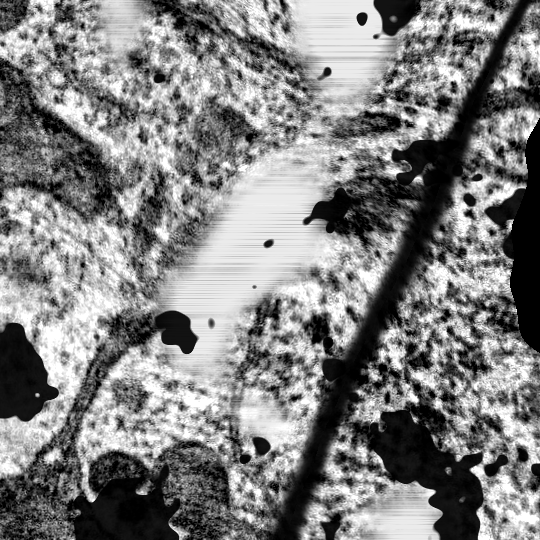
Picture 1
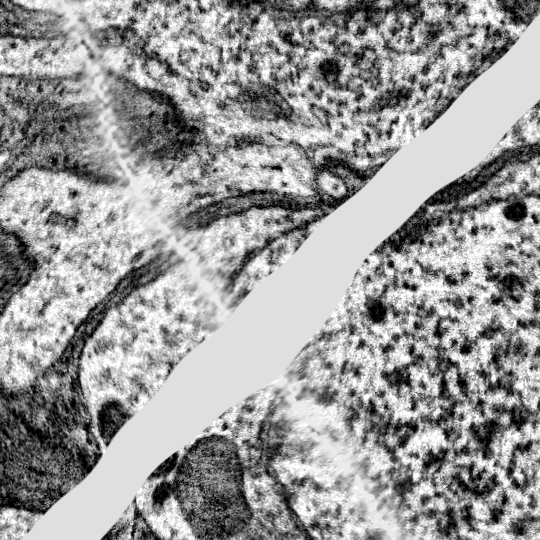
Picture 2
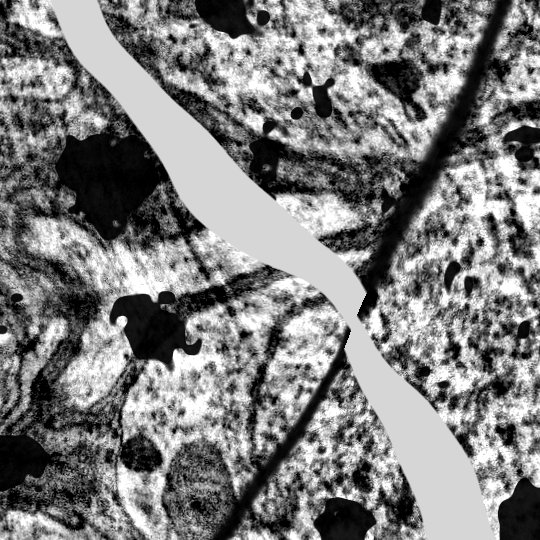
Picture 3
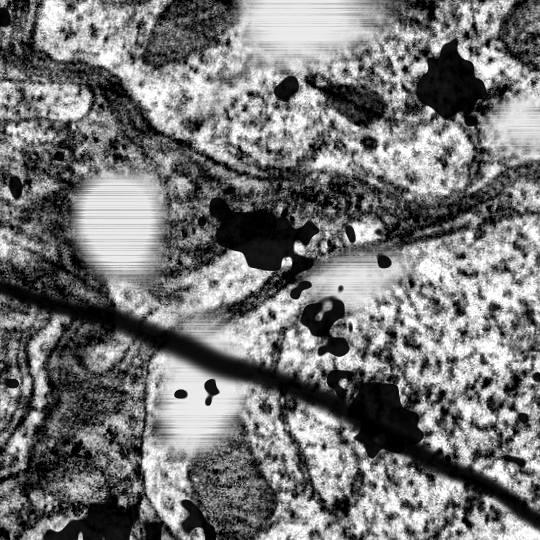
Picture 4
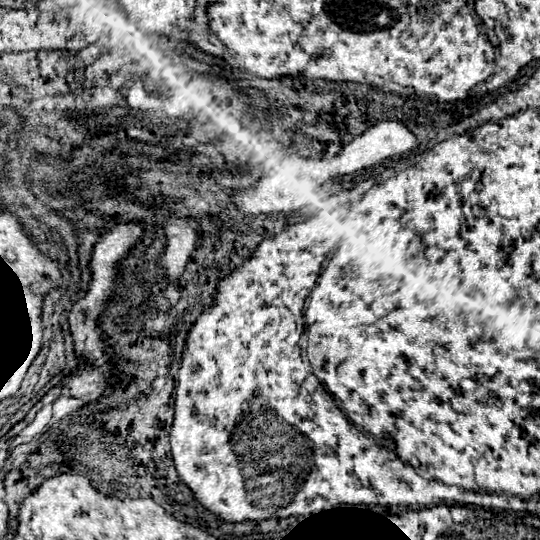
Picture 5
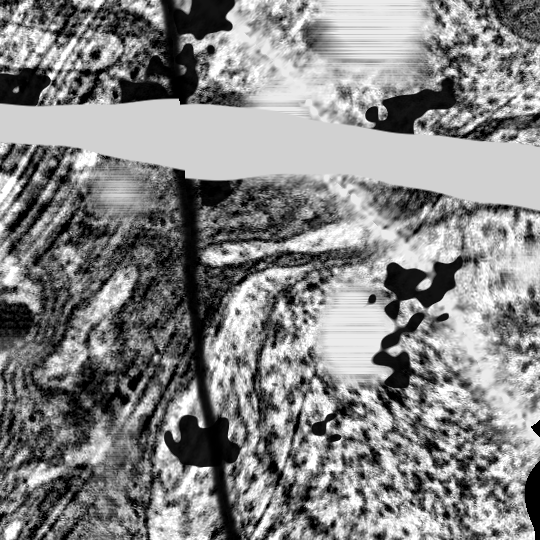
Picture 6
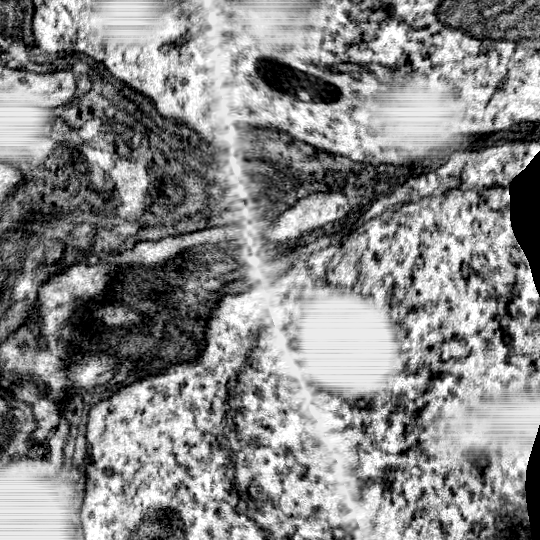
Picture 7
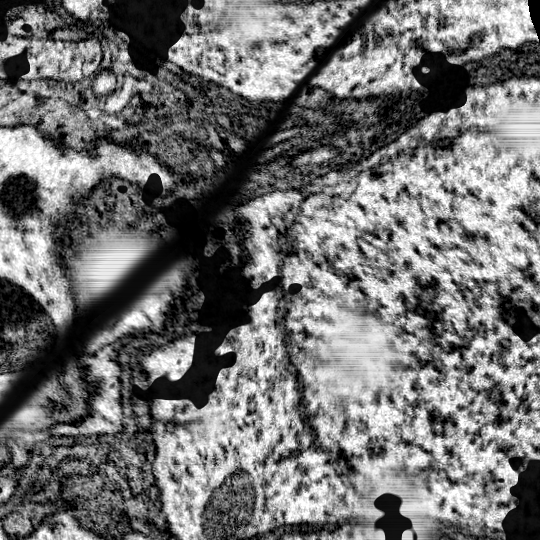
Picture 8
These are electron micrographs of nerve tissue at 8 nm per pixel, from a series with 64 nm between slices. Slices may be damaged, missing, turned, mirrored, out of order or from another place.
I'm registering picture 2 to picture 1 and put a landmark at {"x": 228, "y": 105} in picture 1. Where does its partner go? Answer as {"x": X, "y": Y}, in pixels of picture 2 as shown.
{"x": 266, "y": 82}

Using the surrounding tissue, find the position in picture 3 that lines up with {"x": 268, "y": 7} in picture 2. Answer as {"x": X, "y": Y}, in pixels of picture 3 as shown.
{"x": 324, "y": 23}

